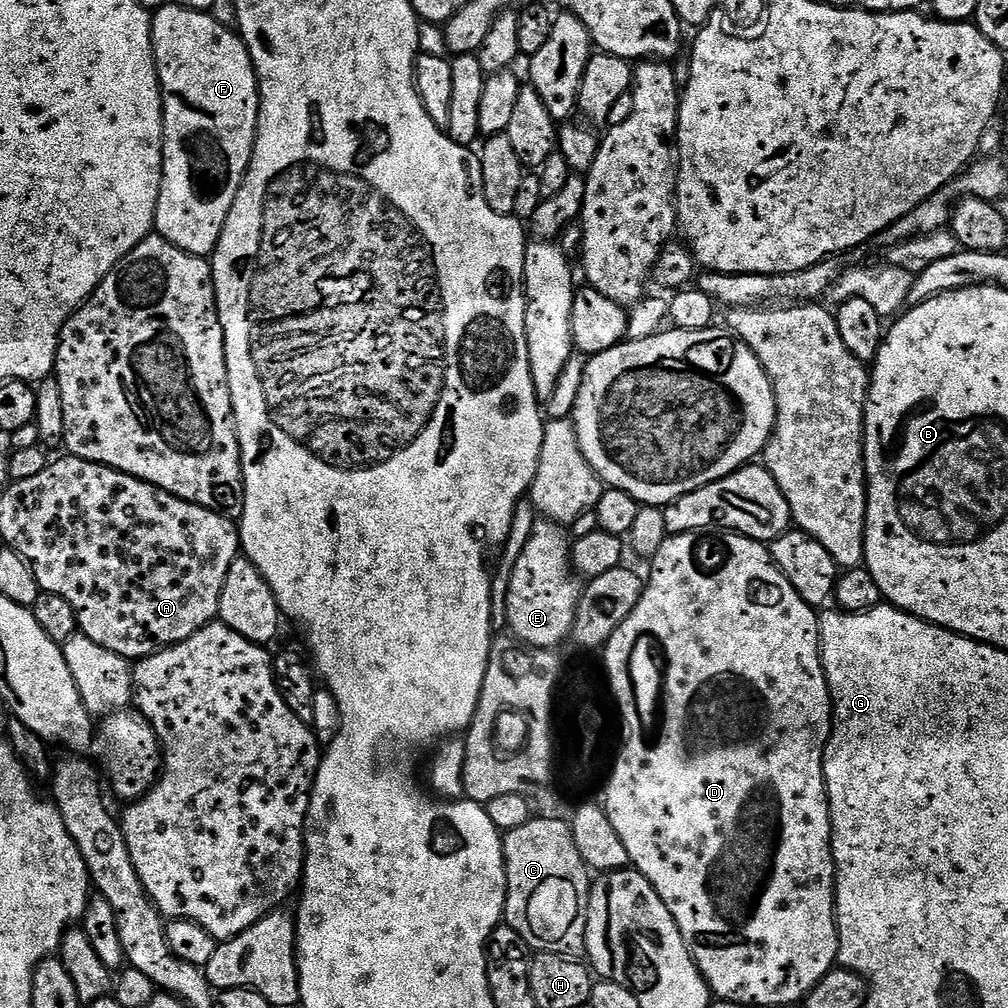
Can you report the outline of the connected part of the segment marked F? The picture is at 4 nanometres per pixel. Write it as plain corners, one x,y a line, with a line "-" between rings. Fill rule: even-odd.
166,2
152,16
152,53
164,94
164,181
155,231
195,256
211,257
256,145
260,82
243,39
215,15

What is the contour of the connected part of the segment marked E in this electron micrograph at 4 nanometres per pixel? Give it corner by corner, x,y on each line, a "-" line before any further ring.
537,519
530,542
526,542
522,554
511,567
507,631
523,644
559,649
559,644
572,635
576,607
580,605
582,595
581,581
572,567
572,545
565,525
556,524
553,520

